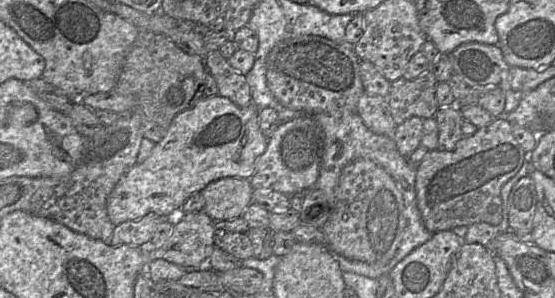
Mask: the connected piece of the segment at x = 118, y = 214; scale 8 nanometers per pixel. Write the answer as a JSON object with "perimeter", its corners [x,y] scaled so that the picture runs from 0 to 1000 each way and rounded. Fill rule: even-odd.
{"perimeter":[[[396,319],[368,326],[348,362],[319,383],[301,450],[279,487],[270,523],[256,547],[245,547],[211,614],[193,671],[196,735],[211,758],[276,711],[312,748],[330,725],[326,698],[332,678],[377,614],[405,594],[449,601],[458,581],[459,537],[477,510],[481,480],[483,463],[468,436],[467,369],[456,346],[432,359]]]}

